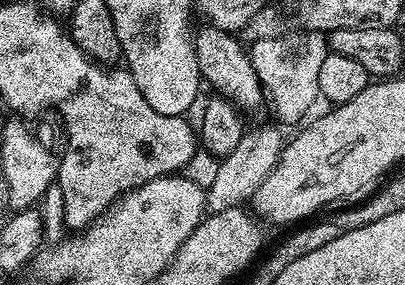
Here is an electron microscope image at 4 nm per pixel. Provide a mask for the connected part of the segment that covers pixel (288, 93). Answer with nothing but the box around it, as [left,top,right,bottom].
[248,37,329,124]

